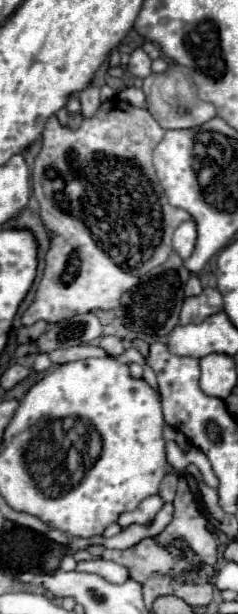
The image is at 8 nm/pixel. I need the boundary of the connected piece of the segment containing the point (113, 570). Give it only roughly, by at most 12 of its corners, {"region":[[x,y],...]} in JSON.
{"region":[[105,559],[79,561],[91,571],[109,583],[125,583],[129,571]]}

